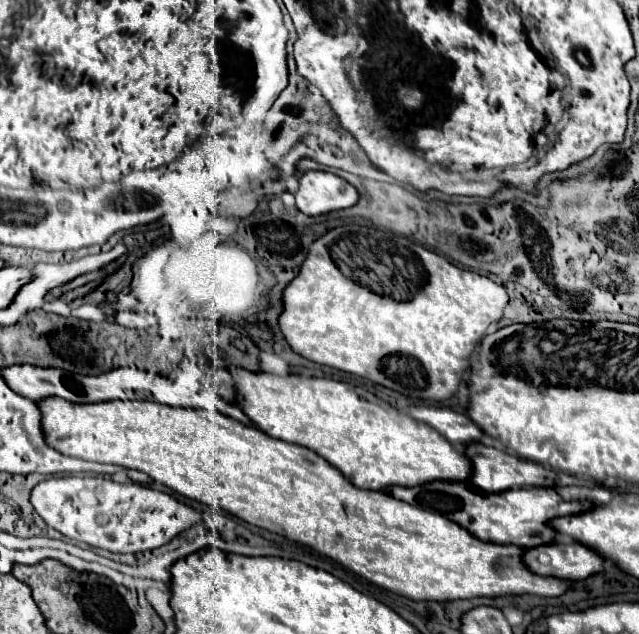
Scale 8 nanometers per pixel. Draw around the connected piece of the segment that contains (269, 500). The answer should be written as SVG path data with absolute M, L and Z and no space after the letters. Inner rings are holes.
M41 399L41 403L37 403L39 411L41 411L41 429L45 431L45 443L49 443L49 447L53 447L55 451L63 451L63 455L73 455L77 459L85 459L85 461L97 461L97 463L113 463L113 465L121 465L127 469L137 469L147 473L153 481L159 481L163 485L167 485L169 489L173 489L175 493L187 497L187 499L195 499L199 503L207 503L215 509L225 509L227 513L253 523L257 527L269 529L273 533L279 533L283 537L289 537L293 541L299 541L303 545L313 547L315 551L335 559L337 563L341 563L343 567L351 569L353 573L361 575L363 579L389 589L397 595L405 595L413 601L455 601L455 599L471 599L471 597L499 597L499 595L523 595L523 593L533 593L533 595L543 595L543 597L557 597L567 589L567 583L555 577L541 577L531 573L523 561L523 549L515 547L515 545L495 545L495 543L485 543L475 539L469 531L461 529L457 523L445 519L443 515L431 513L431 511L423 511L415 505L409 505L405 501L399 501L395 497L391 497L385 491L369 491L369 489L359 489L355 485L351 485L333 465L329 465L325 459L321 459L319 455L315 455L313 451L293 445L293 443L285 443L279 439L273 439L269 435L265 435L263 431L243 425L241 421L227 417L219 411L203 411L203 409L183 409L183 407L169 407L169 405L161 405L161 403L153 403L153 401L109 401L109 403L87 403L87 405L77 405L77 403L65 403L65 399Z

